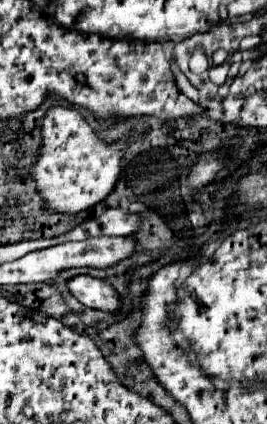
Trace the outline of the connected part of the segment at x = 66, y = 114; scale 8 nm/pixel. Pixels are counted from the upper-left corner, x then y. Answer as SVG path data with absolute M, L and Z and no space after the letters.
M52 106L44 120L42 120L42 148L38 162L32 170L32 178L38 184L38 192L54 212L64 212L64 214L76 214L80 210L86 210L98 202L102 202L114 188L118 176L120 176L120 158L122 158L122 148L124 142L118 144L104 144L98 140L88 126L88 122L74 110L74 108L64 108L64 106Z

